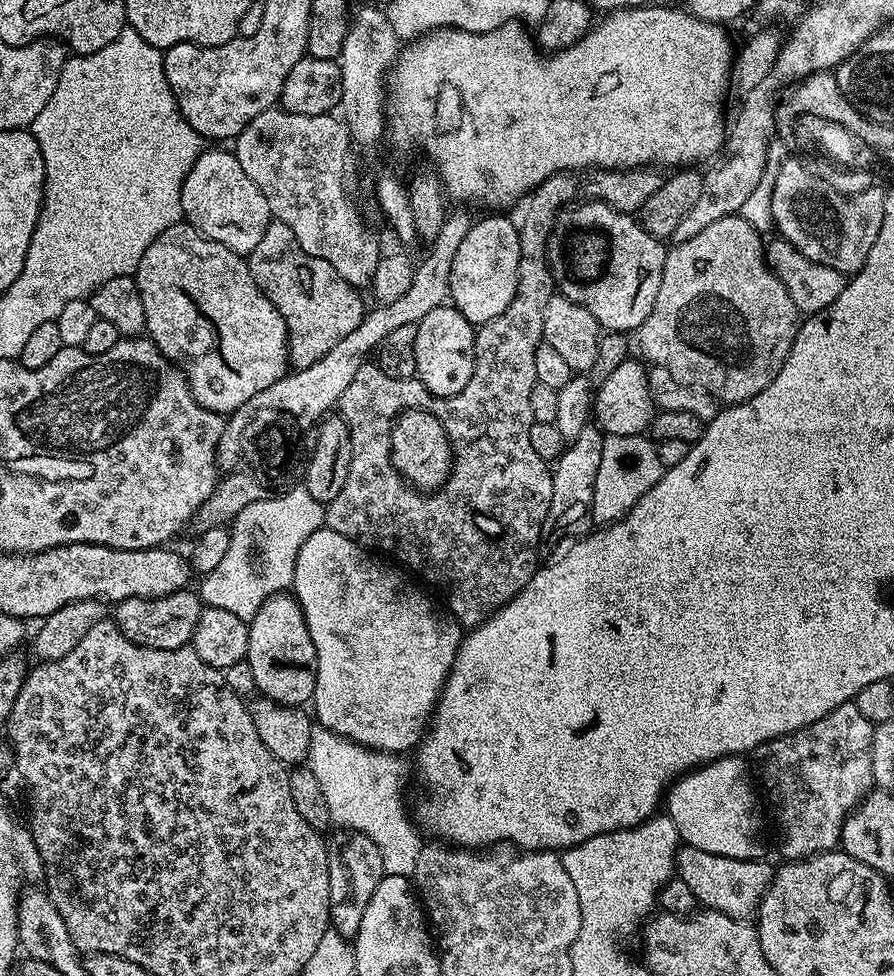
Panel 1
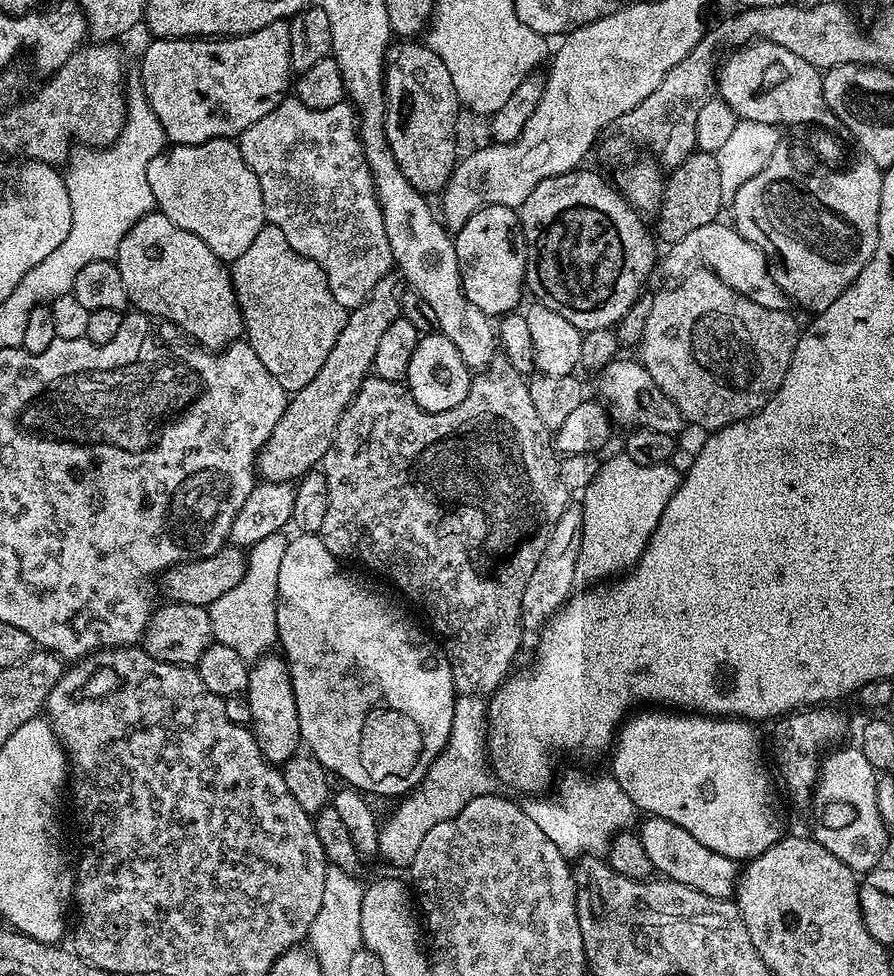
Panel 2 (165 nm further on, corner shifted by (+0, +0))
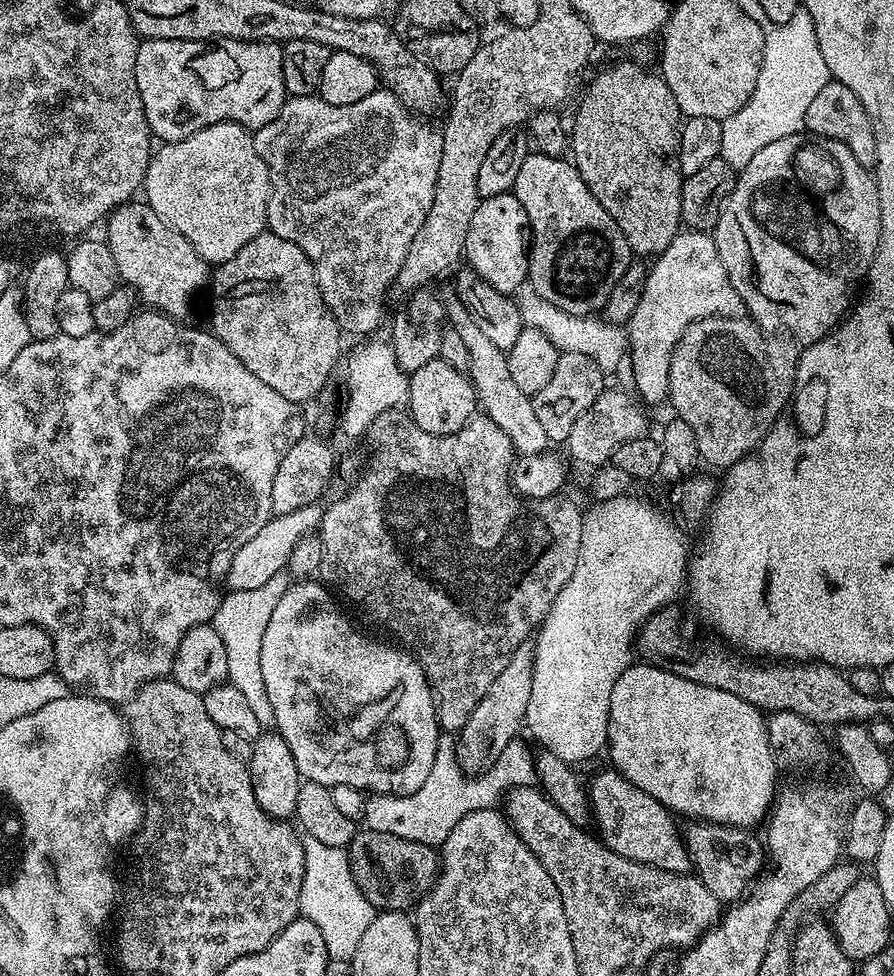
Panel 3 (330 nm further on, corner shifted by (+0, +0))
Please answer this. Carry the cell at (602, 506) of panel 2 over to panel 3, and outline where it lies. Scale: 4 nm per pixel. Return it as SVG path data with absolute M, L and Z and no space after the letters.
M625 494L618 498L595 501L589 512L583 513L582 538L578 546L578 562L574 566L574 574L570 574L570 582L562 586L558 598L554 598L554 606L546 614L544 623L540 625L534 636L536 646L536 657L534 658L533 686L531 687L530 702L526 707L524 724L527 731L532 731L534 739L540 743L539 747L550 754L558 754L566 764L579 766L583 760L588 760L591 756L596 756L605 751L608 743L608 719L610 718L610 693L614 691L614 682L618 682L618 674L626 670L634 660L634 641L641 626L650 619L659 608L667 608L673 603L672 600L686 588L686 581L690 571L690 544L684 541L684 532L663 512L660 508L655 508L648 500L643 500L640 496Z

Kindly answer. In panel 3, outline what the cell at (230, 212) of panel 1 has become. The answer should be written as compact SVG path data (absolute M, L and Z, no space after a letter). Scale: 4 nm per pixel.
M210 124L207 128L198 130L195 134L186 137L184 140L173 140L165 143L163 146L157 147L154 155L148 161L148 171L144 173L142 192L148 195L145 196L146 203L149 204L173 230L181 232L185 238L192 243L193 250L212 266L219 266L223 264L225 260L229 260L234 254L238 254L238 250L242 250L242 246L246 246L246 242L250 242L254 237L259 236L266 228L268 218L268 189L270 187L268 183L268 163L260 157L258 150L254 150L252 138L253 133L245 128L243 124Z

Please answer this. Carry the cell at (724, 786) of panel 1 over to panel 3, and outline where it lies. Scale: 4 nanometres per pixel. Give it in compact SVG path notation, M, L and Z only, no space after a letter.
M633 662L629 664L622 674L618 674L618 682L614 682L614 691L610 693L610 718L608 719L608 743L606 756L612 759L611 767L620 772L638 790L646 790L650 798L654 798L663 808L677 817L689 816L692 822L706 824L725 824L731 828L745 830L755 829L755 824L763 825L766 817L771 813L772 802L776 798L778 783L776 784L776 772L778 773L778 756L770 746L768 737L768 721L765 713L755 708L746 698L738 698L738 694L726 694L726 690L714 690L714 686L702 686L698 682L690 682L690 678L682 678L678 674L668 672L665 668L655 668L647 662Z

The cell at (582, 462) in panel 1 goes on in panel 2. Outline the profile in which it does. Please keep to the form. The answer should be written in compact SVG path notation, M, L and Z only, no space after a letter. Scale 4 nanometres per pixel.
M567 509L558 522L551 527L546 544L546 550L534 566L532 574L522 592L520 607L521 627L525 630L539 631L558 612L568 597L573 593L576 582L576 566L578 546L581 545L581 520L579 509Z

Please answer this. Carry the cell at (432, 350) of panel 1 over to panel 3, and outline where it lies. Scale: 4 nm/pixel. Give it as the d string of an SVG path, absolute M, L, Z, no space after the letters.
M439 358L418 366L408 377L407 411L426 434L445 436L454 434L466 426L466 422L477 415L478 401L471 380L463 371L455 369Z

